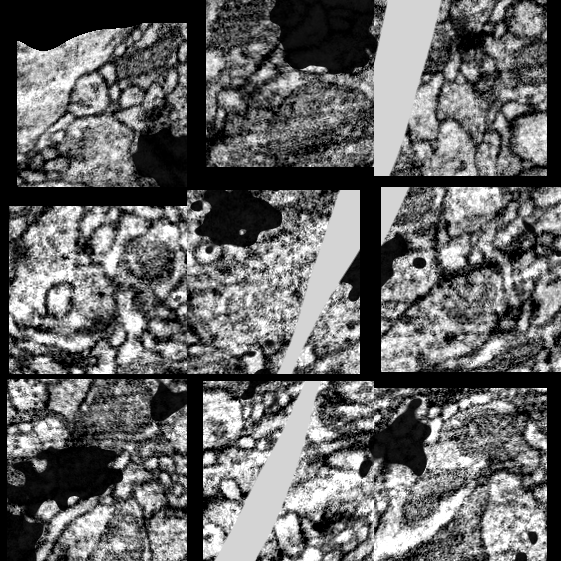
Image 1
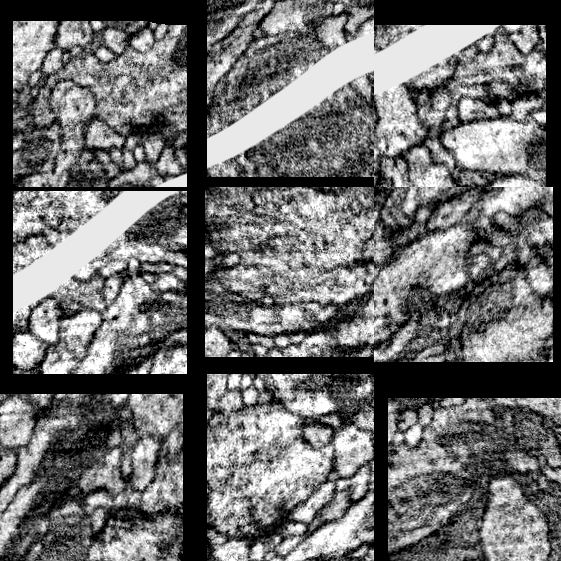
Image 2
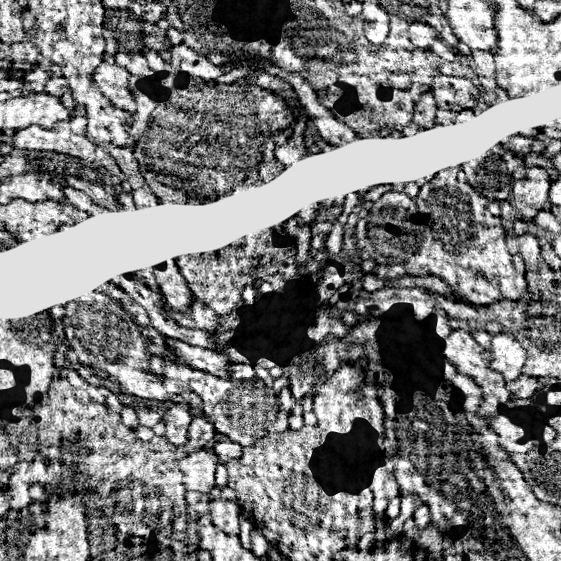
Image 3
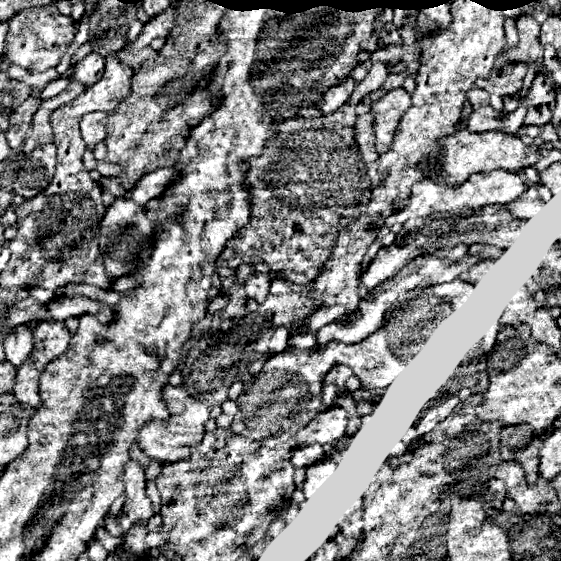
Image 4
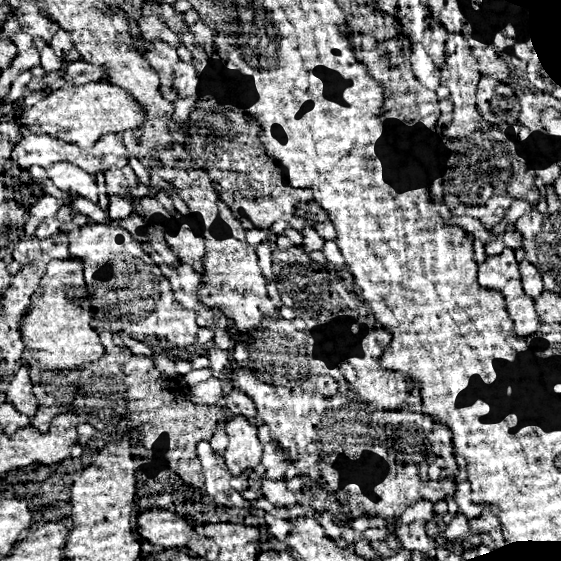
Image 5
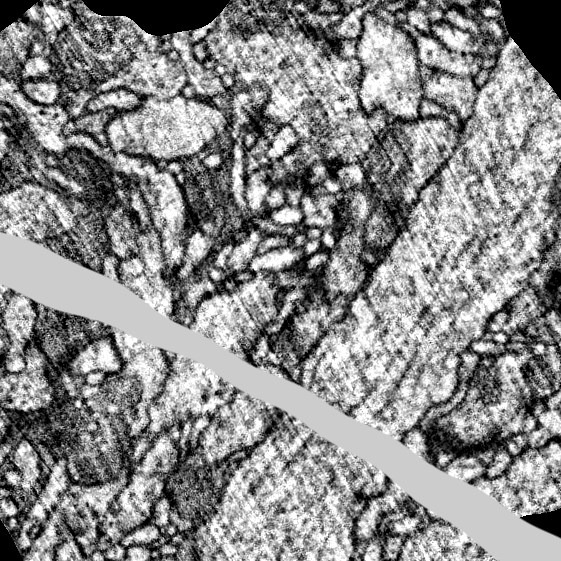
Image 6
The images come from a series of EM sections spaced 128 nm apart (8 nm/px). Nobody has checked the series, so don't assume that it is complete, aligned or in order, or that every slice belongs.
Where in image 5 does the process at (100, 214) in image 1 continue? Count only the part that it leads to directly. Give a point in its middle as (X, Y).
(434, 41)

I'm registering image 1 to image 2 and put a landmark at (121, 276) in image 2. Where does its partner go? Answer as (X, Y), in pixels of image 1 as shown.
(119, 335)

